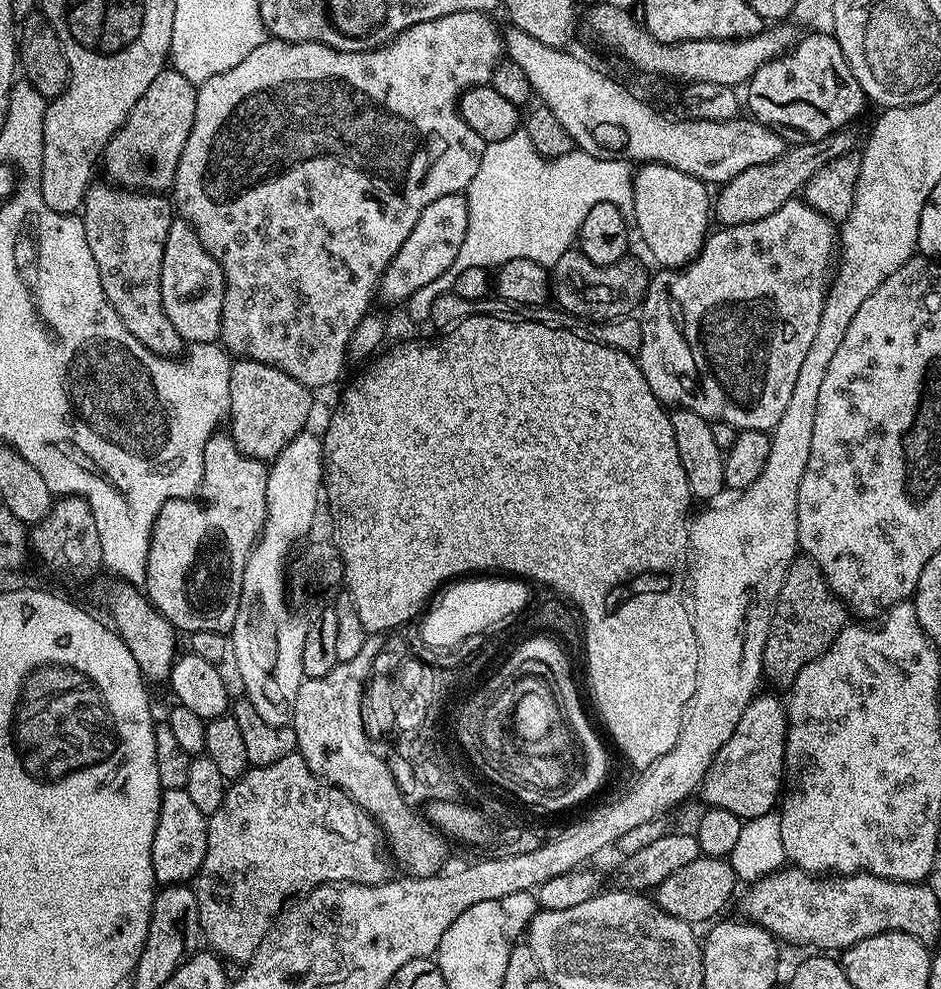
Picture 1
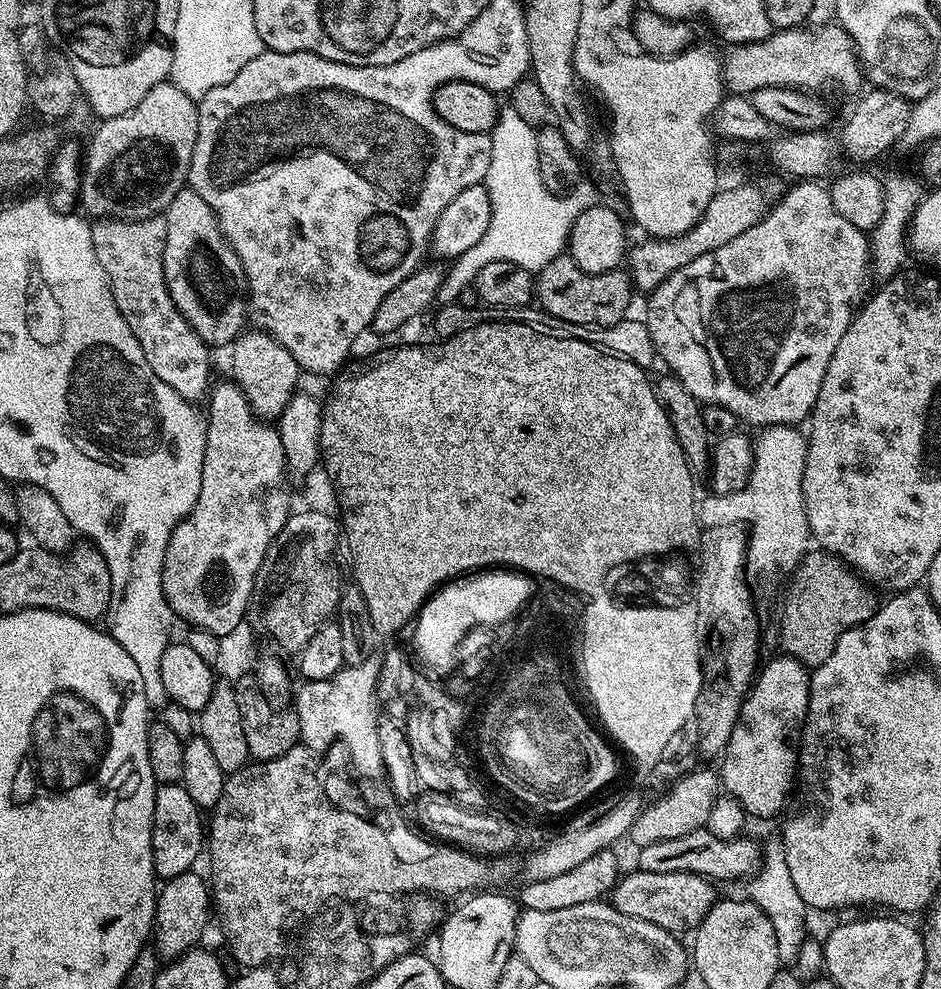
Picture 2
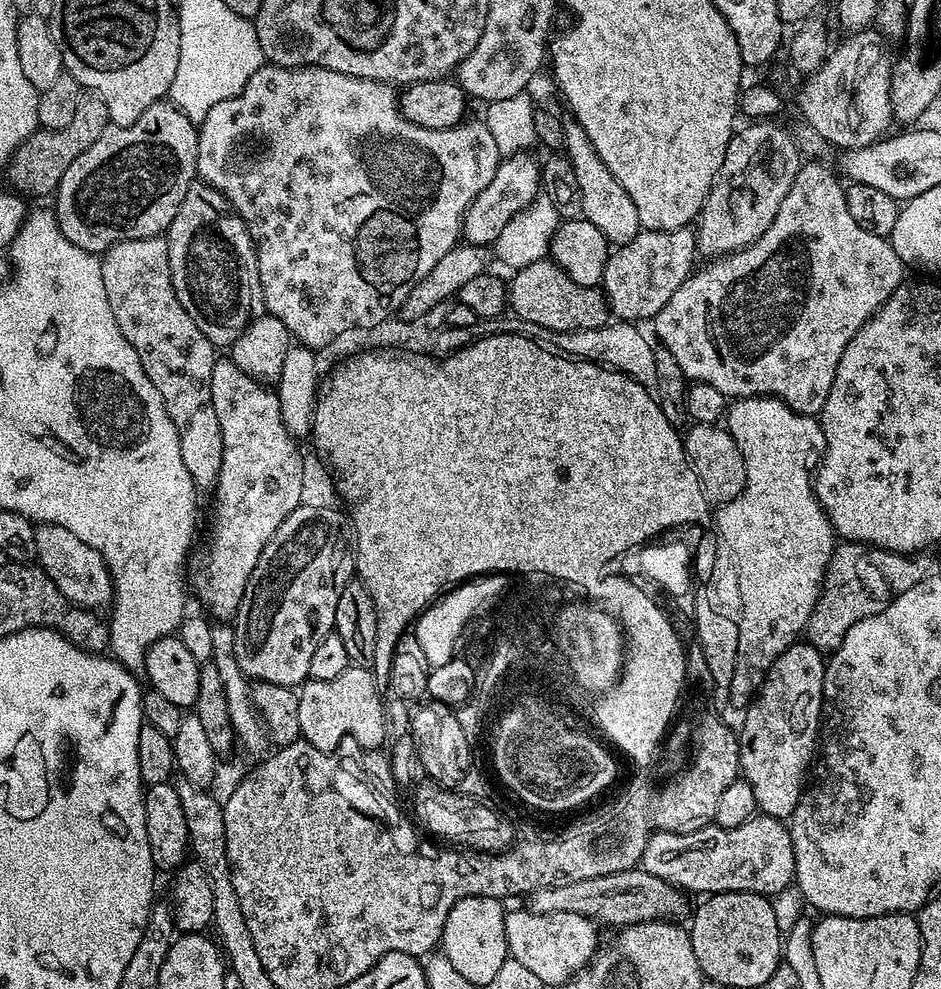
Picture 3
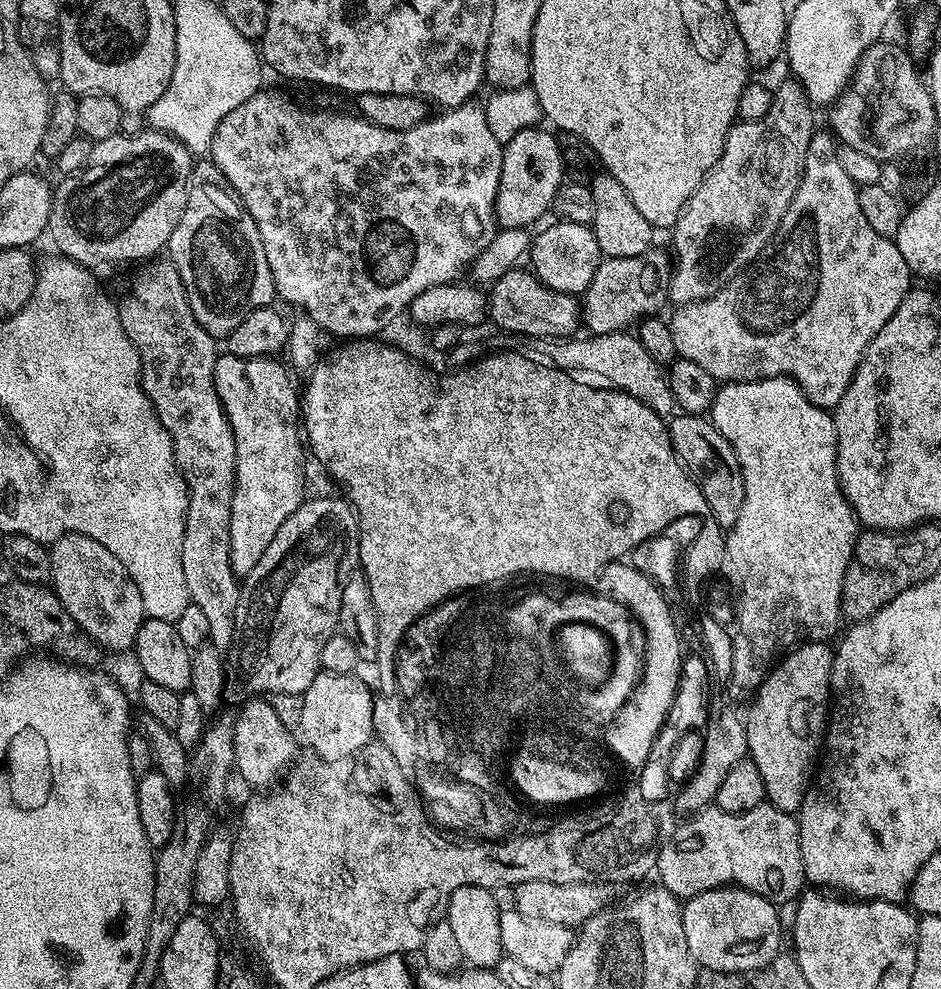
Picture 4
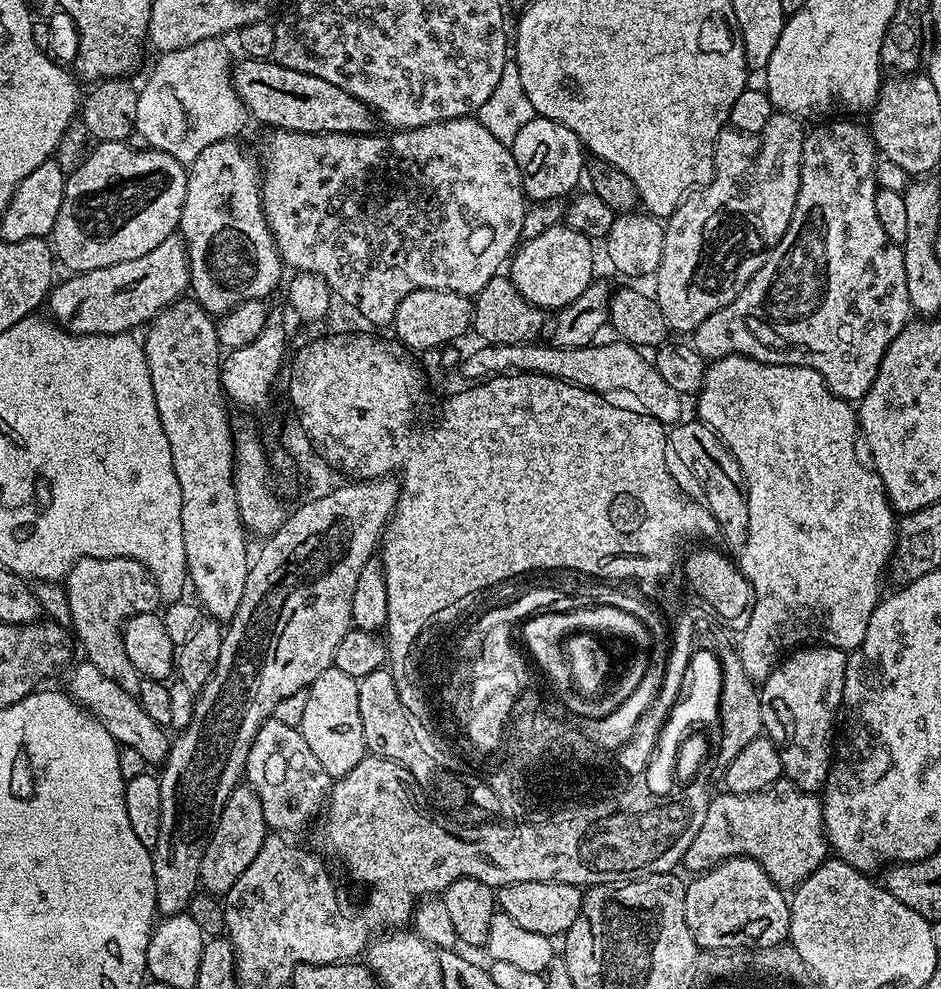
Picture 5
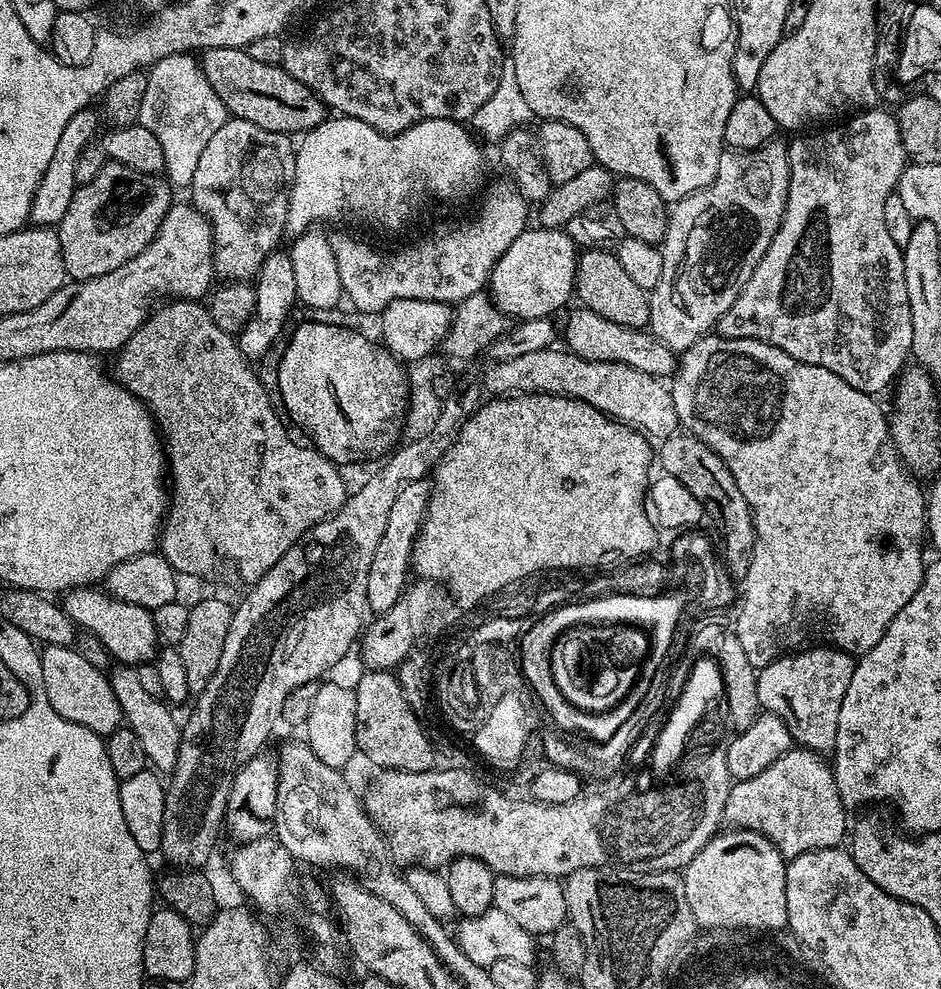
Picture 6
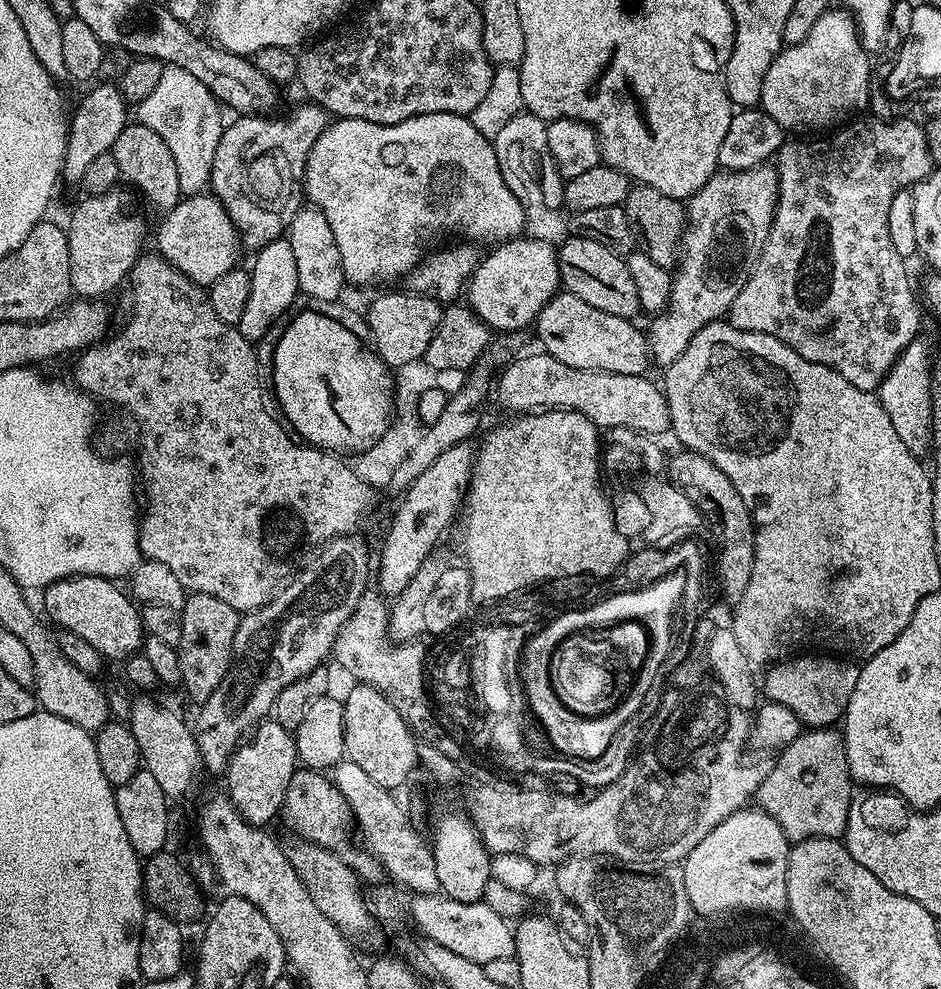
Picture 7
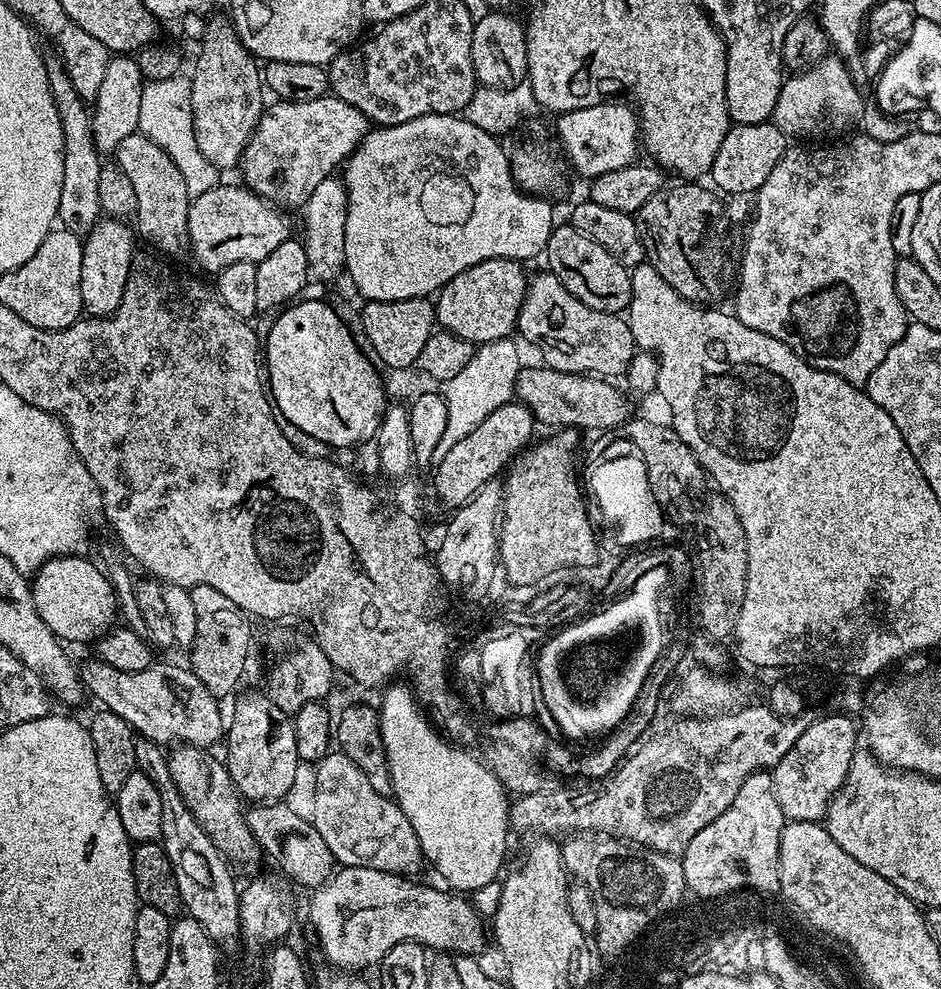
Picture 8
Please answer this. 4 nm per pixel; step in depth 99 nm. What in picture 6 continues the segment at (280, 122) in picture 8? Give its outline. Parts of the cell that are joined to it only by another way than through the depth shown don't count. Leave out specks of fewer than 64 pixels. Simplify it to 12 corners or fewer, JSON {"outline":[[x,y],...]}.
{"outline":[[230,118],[190,203],[212,266],[248,282],[288,227],[291,135]]}

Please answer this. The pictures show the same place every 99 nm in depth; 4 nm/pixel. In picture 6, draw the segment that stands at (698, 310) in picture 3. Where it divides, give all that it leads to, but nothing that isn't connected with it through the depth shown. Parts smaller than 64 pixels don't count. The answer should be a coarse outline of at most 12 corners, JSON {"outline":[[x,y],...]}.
{"outline":[[873,106],[788,144],[782,222],[715,331],[880,394],[912,315]]}

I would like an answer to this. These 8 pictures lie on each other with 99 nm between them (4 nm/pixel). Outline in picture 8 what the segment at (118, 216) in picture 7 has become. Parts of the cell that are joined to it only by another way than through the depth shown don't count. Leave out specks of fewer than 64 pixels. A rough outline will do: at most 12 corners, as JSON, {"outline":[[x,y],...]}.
{"outline":[[101,218],[83,237],[82,306],[118,310],[134,232]]}

